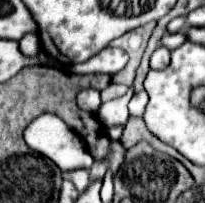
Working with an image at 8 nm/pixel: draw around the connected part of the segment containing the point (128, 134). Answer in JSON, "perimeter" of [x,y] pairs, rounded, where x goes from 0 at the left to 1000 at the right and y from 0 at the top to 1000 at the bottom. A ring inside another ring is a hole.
{"perimeter":[[[629,581],[629,601],[620,601],[610,631],[600,631],[600,660],[590,660],[590,709],[600,709],[610,729],[639,729],[639,719],[668,709],[678,690],[717,690],[746,729],[766,729],[776,749],[834,759],[844,778],[873,778],[873,768],[883,768],[883,759],[873,759],[863,739],[844,739],[824,709],[805,709],[805,700],[785,700],[766,670],[746,670],[746,660],[717,640],[717,621],[707,621],[707,601],[698,601],[688,581]]]}

